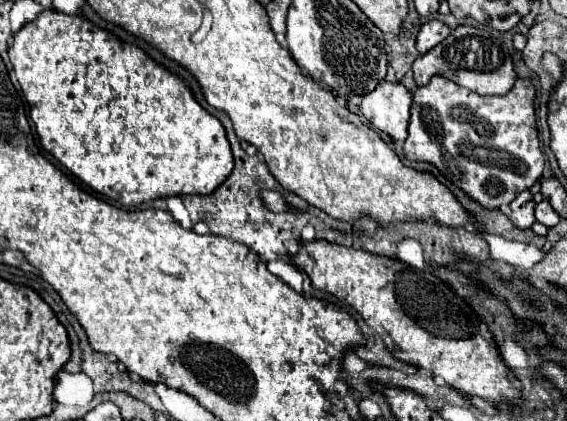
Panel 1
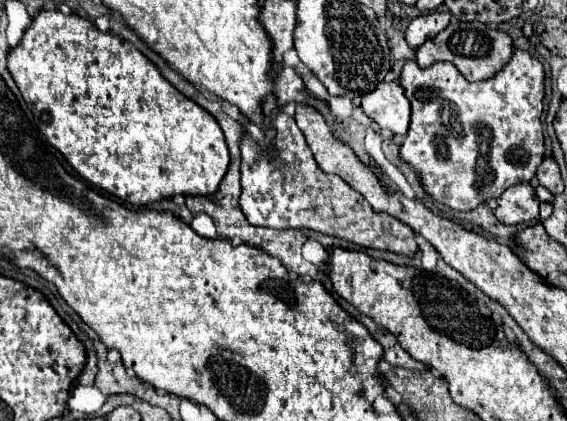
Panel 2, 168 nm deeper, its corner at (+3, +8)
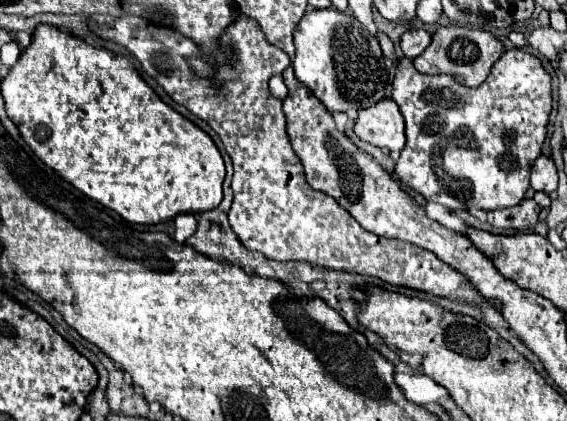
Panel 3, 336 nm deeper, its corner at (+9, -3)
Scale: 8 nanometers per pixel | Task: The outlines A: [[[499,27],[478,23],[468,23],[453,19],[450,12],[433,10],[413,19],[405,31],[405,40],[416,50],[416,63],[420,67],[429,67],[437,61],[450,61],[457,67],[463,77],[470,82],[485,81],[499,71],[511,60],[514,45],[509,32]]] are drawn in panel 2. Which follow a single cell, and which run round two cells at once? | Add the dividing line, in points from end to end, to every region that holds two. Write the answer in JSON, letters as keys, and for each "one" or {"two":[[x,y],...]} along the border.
{"A":{"two":[[453,19],[441,32],[425,40],[415,49]]}}

